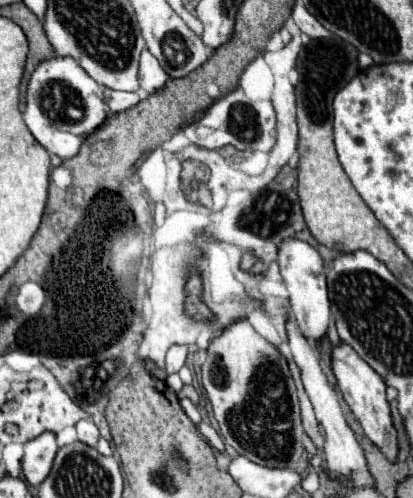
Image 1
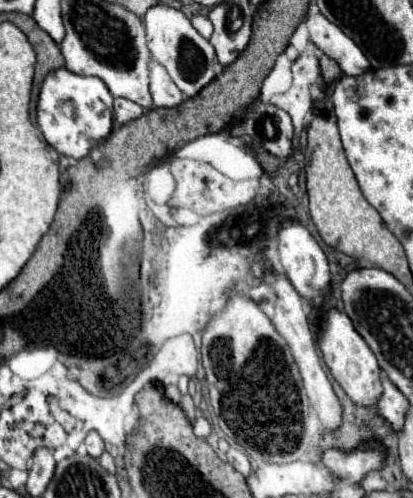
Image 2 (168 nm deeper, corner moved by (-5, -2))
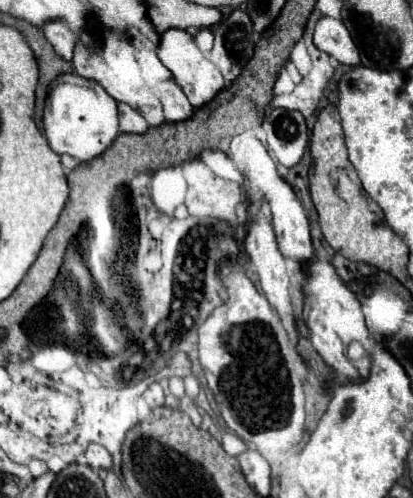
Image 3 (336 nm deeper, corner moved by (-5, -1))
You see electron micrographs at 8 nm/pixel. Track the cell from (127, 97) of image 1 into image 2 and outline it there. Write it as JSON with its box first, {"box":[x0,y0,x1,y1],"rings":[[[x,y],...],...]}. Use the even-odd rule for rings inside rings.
{"box":[115,97,143,125],"rings":[[[121,97],[115,99],[115,121],[119,125],[125,125],[125,123],[129,123],[133,119],[139,119],[141,115],[143,115],[143,109],[137,103],[121,99]]]}

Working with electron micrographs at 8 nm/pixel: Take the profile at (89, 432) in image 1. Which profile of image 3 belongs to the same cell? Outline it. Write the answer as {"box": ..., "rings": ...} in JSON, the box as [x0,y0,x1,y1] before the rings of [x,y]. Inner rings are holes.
{"box":[85,444,111,470],"rings":[[[89,444],[85,456],[87,456],[87,464],[95,470],[97,468],[111,468],[111,454],[101,444]]]}

